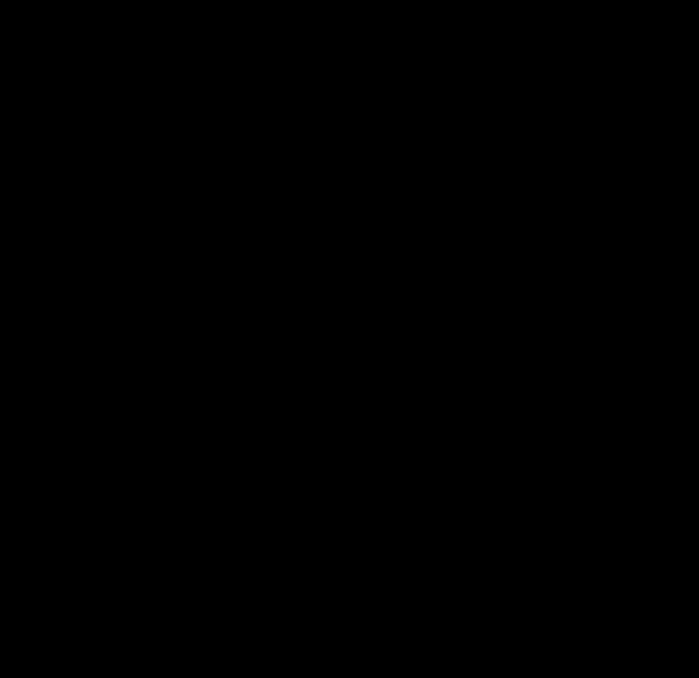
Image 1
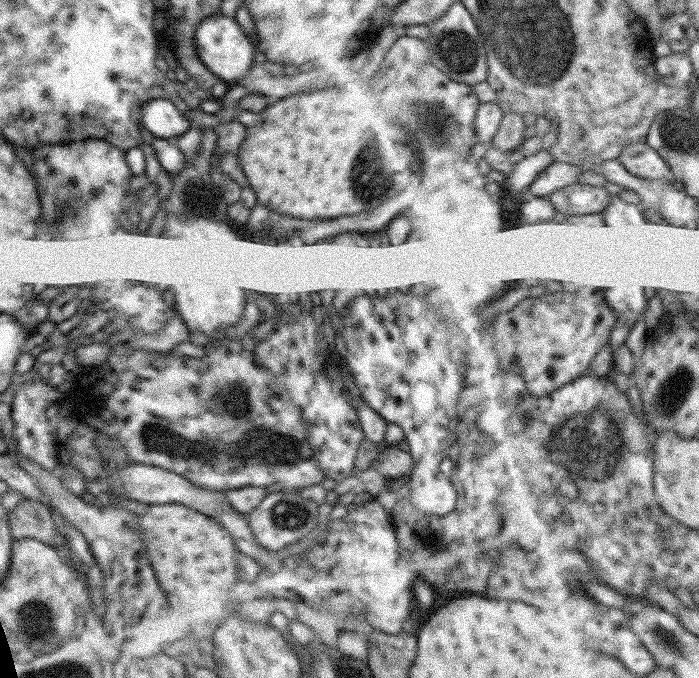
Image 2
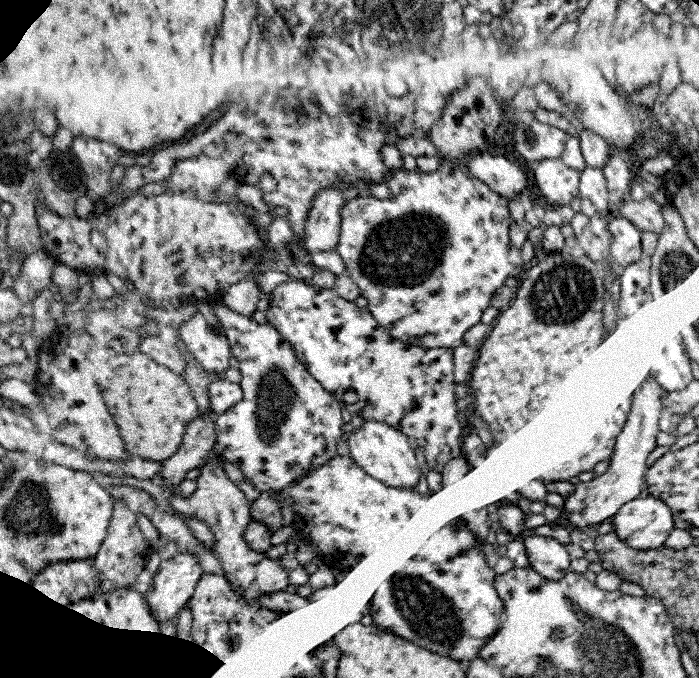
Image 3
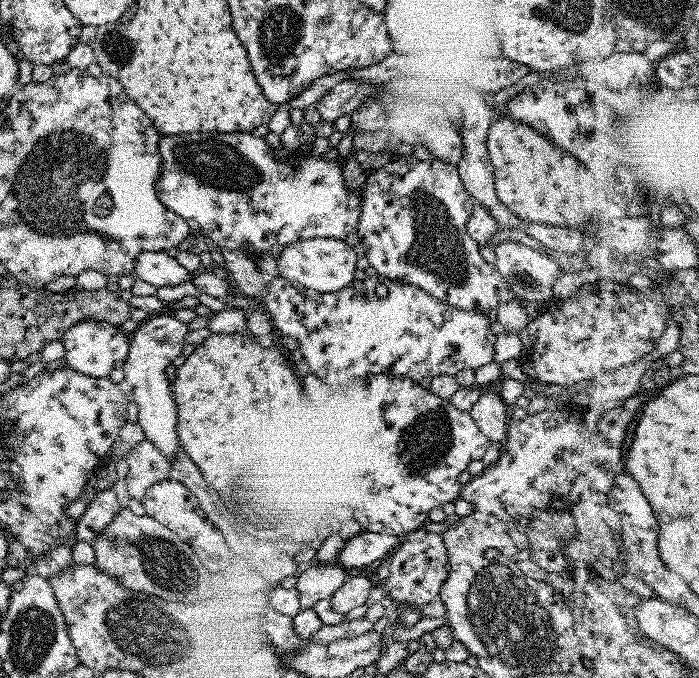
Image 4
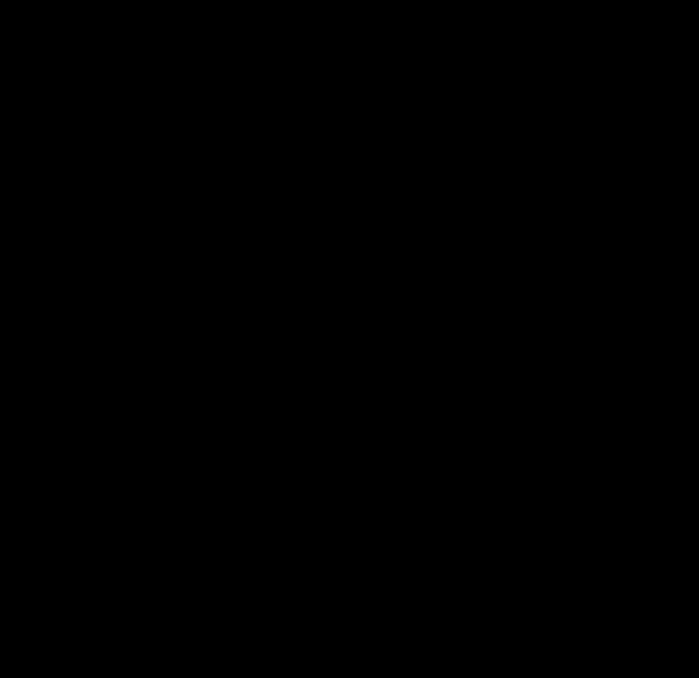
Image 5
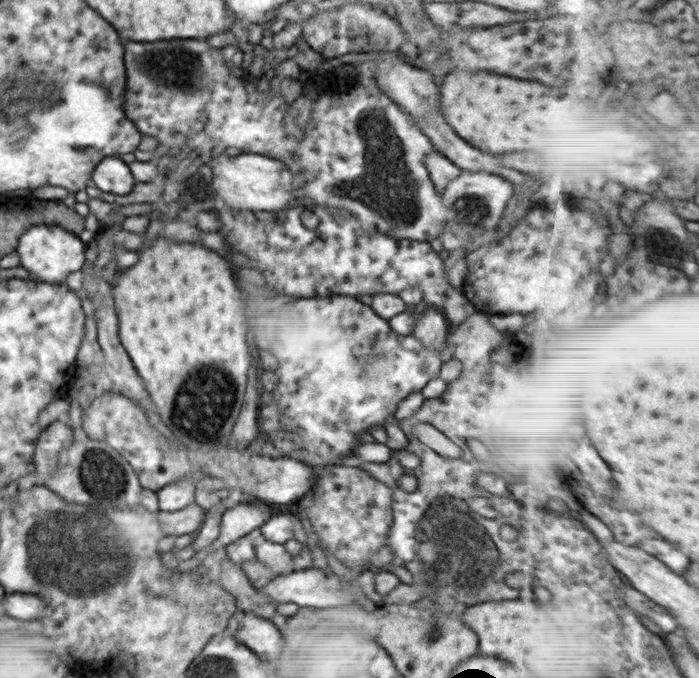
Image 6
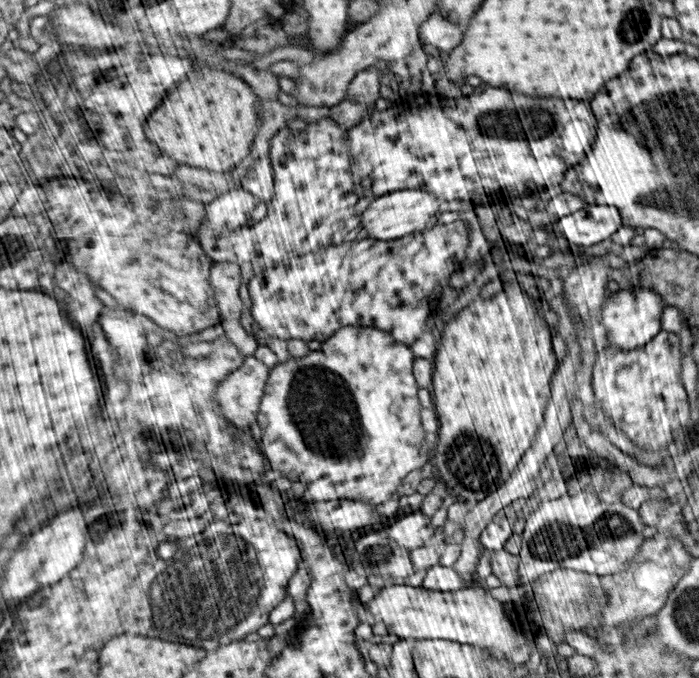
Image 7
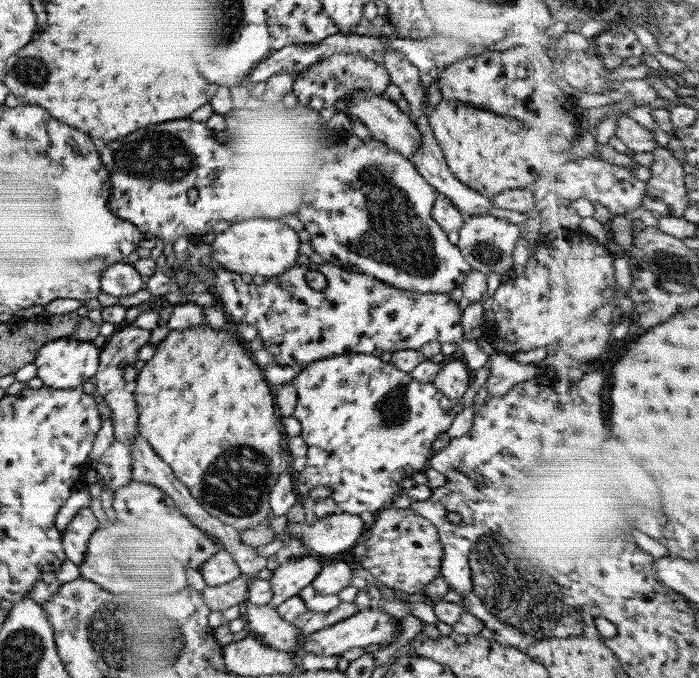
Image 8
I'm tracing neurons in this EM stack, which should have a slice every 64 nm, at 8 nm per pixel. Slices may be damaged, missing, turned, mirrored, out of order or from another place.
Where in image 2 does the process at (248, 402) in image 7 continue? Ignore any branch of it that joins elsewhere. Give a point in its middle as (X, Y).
(393, 462)

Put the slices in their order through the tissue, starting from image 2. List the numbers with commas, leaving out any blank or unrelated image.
2, 6, 8, 4, 3, 7

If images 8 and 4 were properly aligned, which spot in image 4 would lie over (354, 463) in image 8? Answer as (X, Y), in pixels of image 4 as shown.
(386, 486)

